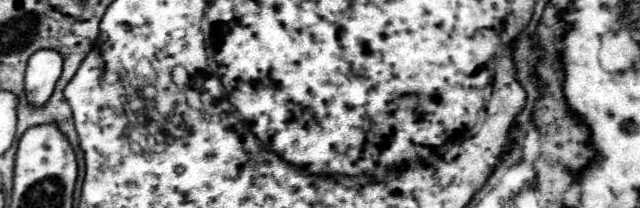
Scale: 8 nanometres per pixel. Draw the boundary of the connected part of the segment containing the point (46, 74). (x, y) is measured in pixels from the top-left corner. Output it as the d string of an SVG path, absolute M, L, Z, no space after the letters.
M41 50L29 58L25 70L25 94L31 106L39 108L51 98L61 76L61 68L63 60L61 56L57 56L57 52Z

